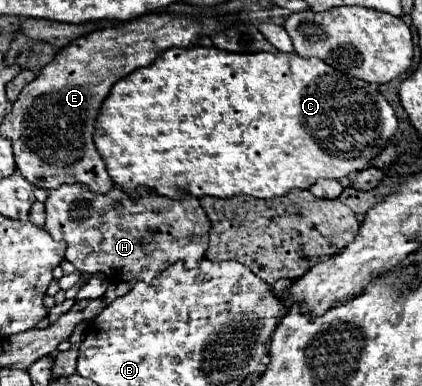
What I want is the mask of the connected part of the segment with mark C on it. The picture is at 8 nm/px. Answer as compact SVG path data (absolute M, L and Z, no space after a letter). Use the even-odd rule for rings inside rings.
M173 47L167 51L161 51L157 59L149 67L135 69L121 81L117 81L107 95L107 99L101 105L101 113L97 115L95 125L95 147L101 153L105 167L109 171L109 177L113 183L117 183L125 193L135 195L135 189L145 187L149 193L157 193L171 199L181 199L185 193L195 197L219 197L229 199L235 195L251 195L259 199L273 199L287 195L293 189L309 189L317 179L329 177L337 181L345 181L349 173L367 169L367 163L373 161L383 147L387 145L387 139L397 129L397 117L387 99L369 83L349 77L337 69L331 69L327 63L319 61L317 57L301 57L297 53L251 53L251 55L239 55L239 53L225 53L217 47Z

